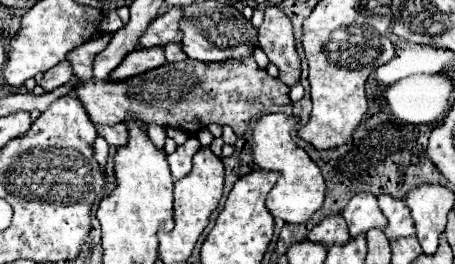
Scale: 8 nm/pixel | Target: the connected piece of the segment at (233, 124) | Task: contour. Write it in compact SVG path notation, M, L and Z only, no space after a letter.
M252 56L208 64L188 58L144 72L144 76L134 76L134 80L126 80L124 84L108 84L108 80L78 82L74 94L84 104L92 124L114 126L130 116L144 124L156 122L160 126L176 126L186 134L196 134L200 128L216 122L230 126L236 136L242 136L252 118L258 118L272 106L290 104L288 86L258 68Z

